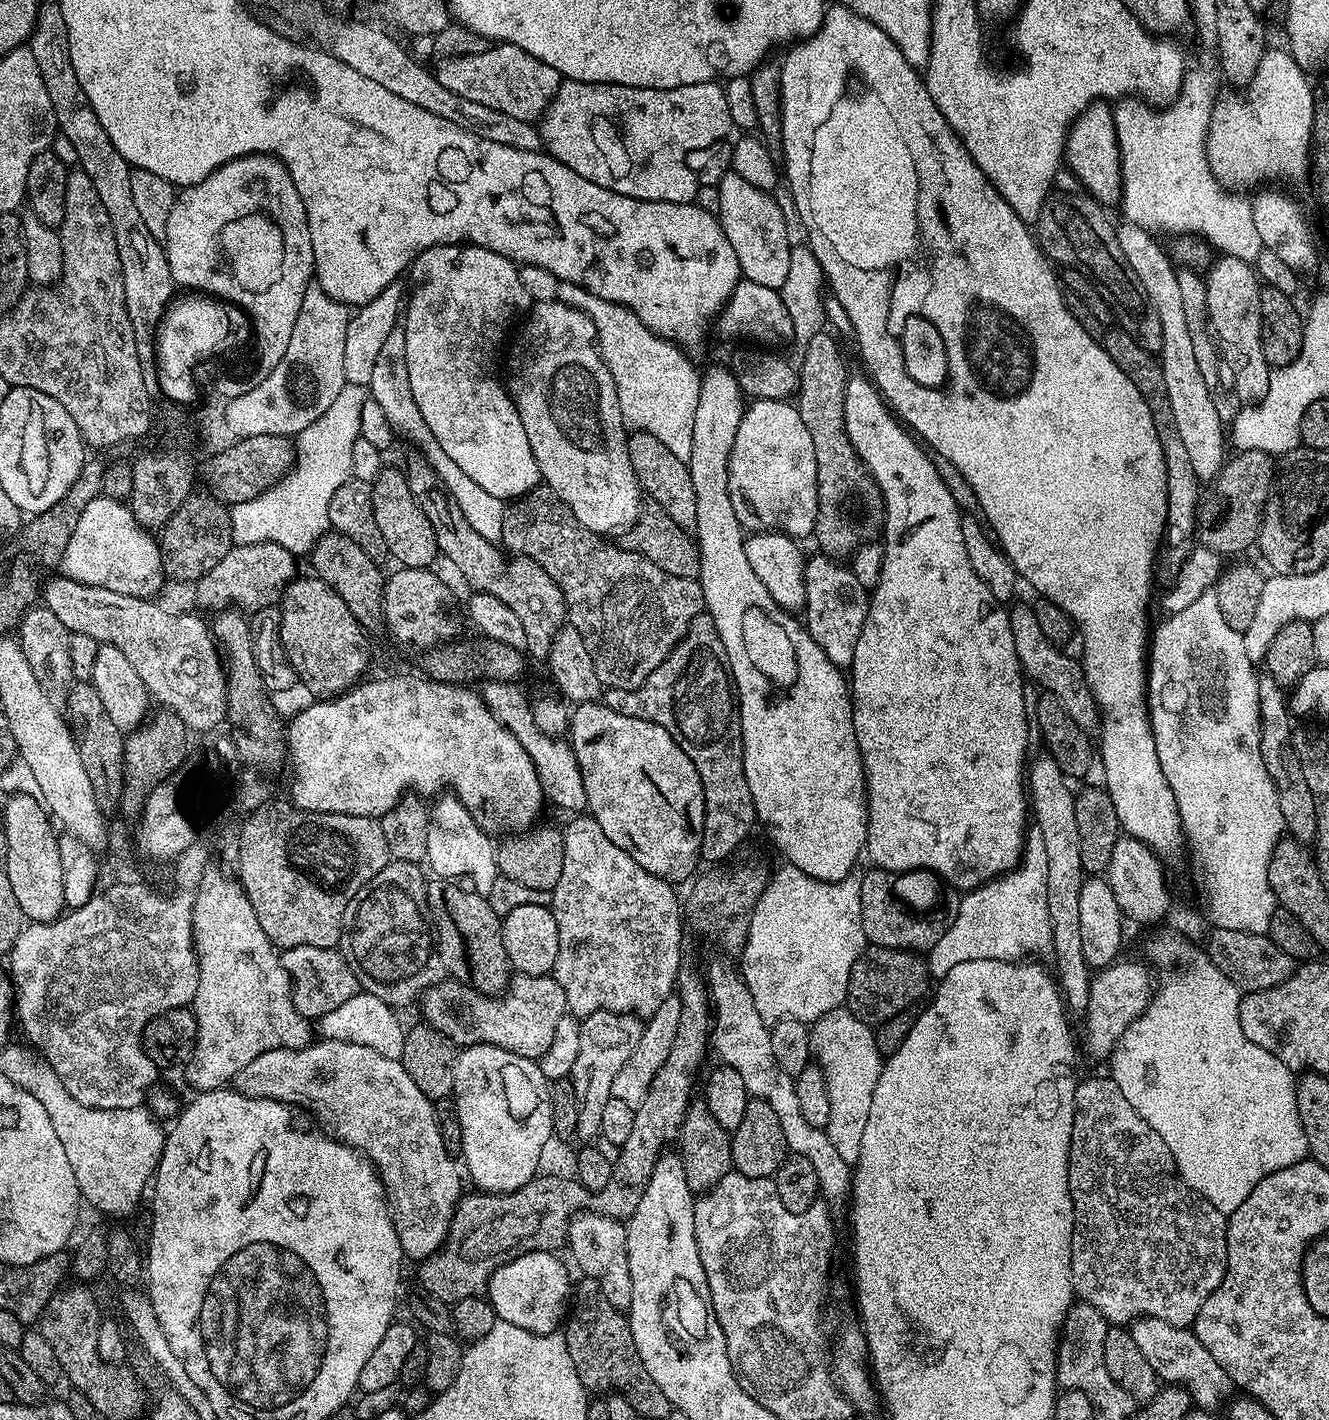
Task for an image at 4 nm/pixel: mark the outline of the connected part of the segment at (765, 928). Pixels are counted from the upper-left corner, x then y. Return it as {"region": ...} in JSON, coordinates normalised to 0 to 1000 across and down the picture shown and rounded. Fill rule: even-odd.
{"region":[[[591,608],[589,611],[580,615],[575,629],[564,646],[563,660],[561,661],[559,667],[573,669],[573,675],[576,673],[576,682],[579,683],[561,683],[558,685],[560,694],[567,703],[567,708],[570,708],[570,714],[573,714],[576,720],[613,720],[637,705],[640,683],[652,667],[649,652],[647,617],[642,615],[633,620],[613,620],[594,608]]]}

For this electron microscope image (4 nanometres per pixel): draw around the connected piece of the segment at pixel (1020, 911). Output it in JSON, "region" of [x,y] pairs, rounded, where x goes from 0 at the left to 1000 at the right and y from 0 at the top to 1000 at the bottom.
{"region":[[[778,580],[771,584],[771,599],[768,606],[760,614],[755,615],[735,625],[729,626],[723,635],[720,636],[713,655],[704,666],[698,669],[697,675],[699,687],[704,690],[710,689],[714,683],[725,677],[766,676],[777,668],[789,667],[792,664],[792,649],[789,646],[787,593],[784,585]]]}

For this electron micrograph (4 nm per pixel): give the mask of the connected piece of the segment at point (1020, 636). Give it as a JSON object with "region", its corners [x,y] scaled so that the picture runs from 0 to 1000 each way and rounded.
{"region":[[[776,425],[767,425],[764,429],[759,430],[760,444],[763,446],[763,458],[767,464],[768,471],[774,480],[786,484],[785,487],[788,489],[793,491],[796,494],[799,494],[799,499],[811,512],[816,514],[824,513],[826,510],[826,499],[825,493],[822,491],[820,483],[816,477],[816,471],[812,464],[806,465],[803,462],[800,456],[791,454],[784,446],[781,442],[781,435],[778,432],[778,427]]]}

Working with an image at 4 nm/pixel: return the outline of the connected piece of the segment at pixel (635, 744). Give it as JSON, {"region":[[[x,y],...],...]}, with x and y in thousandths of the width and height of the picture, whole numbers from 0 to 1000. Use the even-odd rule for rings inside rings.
{"region":[[[454,494],[433,496],[429,501],[426,518],[438,545],[442,571],[453,582],[453,587],[465,599],[471,599],[483,613],[503,621],[516,619],[528,606],[530,554],[511,520],[492,508],[465,503],[465,500],[459,500]]]}

